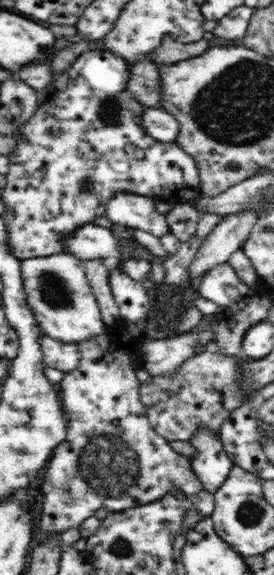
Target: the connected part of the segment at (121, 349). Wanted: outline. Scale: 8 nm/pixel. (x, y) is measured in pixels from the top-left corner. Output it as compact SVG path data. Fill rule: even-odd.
M196 235L191 237L189 241L180 243L181 248L177 253L173 253L171 257L163 260L165 267L165 281L159 285L159 307L157 313L151 319L139 319L133 322L133 325L121 327L107 327L107 335L93 336L78 343L79 353L81 353L81 361L79 365L65 374L60 381L61 398L63 398L63 406L65 406L65 415L71 421L67 421L67 435L58 446L55 446L55 457L59 457L61 453L73 453L75 455L75 463L79 473L83 475L83 481L99 495L103 497L103 507L109 512L121 512L130 510L135 507L145 506L149 503L155 503L155 500L162 498L169 490L183 491L183 494L193 495L199 493L203 489L203 483L197 478L195 471L191 470L191 462L189 457L175 452L169 446L169 440L157 434L154 427L151 427L149 419L147 419L147 406L139 399L139 379L135 375L135 369L143 363L143 343L151 341L151 339L160 340L169 337L169 333L189 332L195 325L199 325L204 313L199 311L196 303L187 301L183 311L169 311L167 307L167 297L175 287L183 287L185 283L189 283L189 265L195 260L197 251L201 249L203 241L198 239Z

